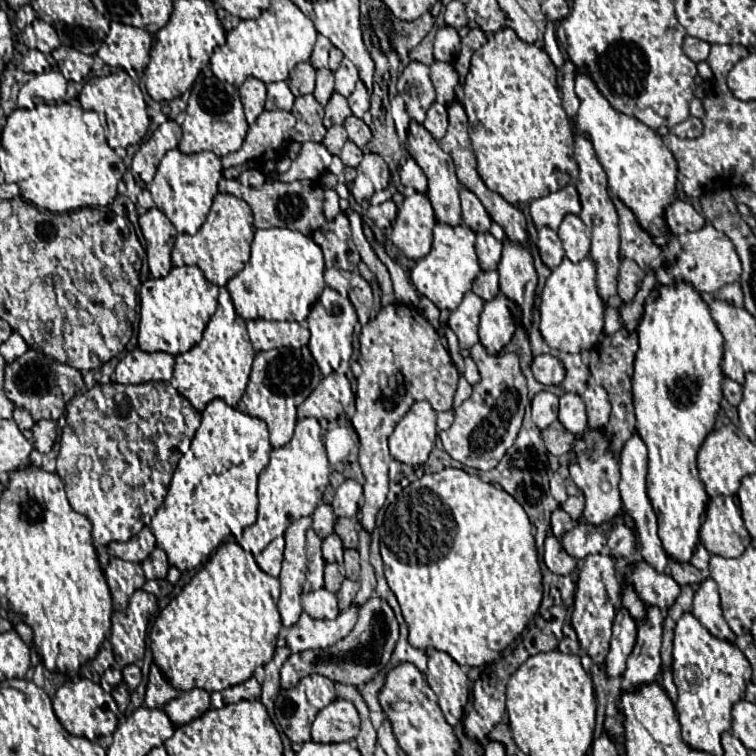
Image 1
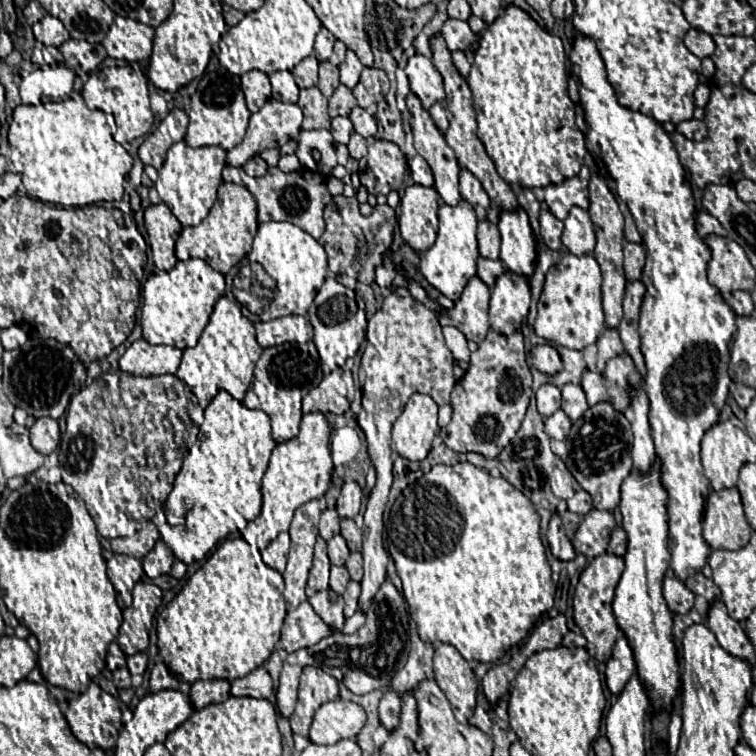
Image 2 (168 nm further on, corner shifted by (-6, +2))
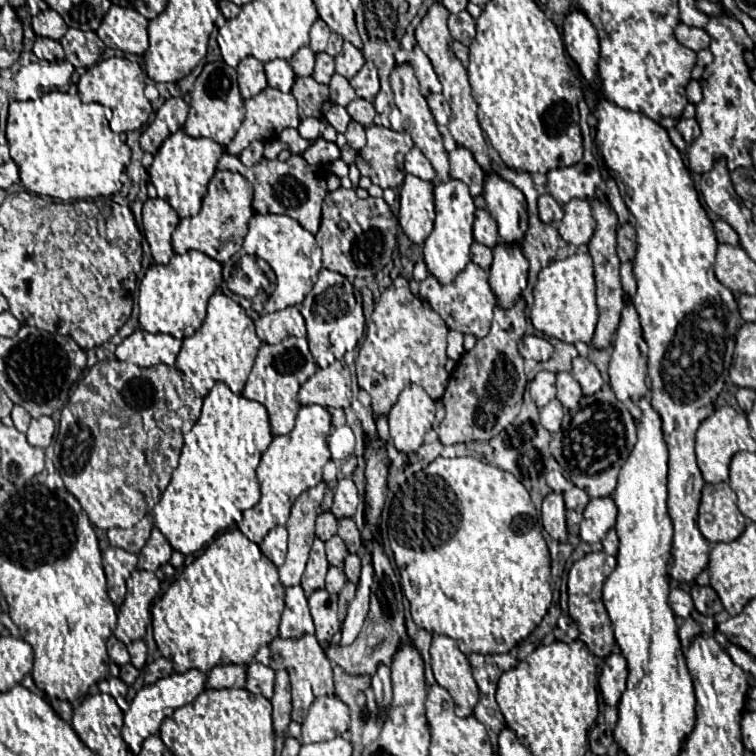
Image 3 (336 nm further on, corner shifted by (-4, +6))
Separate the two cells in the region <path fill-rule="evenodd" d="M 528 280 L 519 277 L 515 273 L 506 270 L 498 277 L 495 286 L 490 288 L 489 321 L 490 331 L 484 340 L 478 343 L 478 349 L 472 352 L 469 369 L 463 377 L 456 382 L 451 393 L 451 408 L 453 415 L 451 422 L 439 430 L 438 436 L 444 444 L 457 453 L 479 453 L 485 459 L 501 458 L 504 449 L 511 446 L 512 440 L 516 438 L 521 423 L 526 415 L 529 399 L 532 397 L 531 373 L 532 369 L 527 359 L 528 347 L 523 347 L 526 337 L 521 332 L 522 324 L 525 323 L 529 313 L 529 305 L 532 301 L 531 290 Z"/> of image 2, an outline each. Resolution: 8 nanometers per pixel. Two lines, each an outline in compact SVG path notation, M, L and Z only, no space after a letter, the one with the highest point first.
M506 270L490 288L490 330L512 335L520 330L529 313L532 301L528 280Z
M521 329L512 335L501 335L496 331L490 330L484 340L478 343L478 349L472 352L469 369L463 377L456 382L451 393L451 408L453 415L451 422L446 427L439 430L438 436L444 444L457 453L479 453L485 459L501 458L504 449L511 446L512 440L516 438L521 423L526 415L529 399L532 397L531 373L532 369L527 359L528 347L523 347L523 340L526 337Z

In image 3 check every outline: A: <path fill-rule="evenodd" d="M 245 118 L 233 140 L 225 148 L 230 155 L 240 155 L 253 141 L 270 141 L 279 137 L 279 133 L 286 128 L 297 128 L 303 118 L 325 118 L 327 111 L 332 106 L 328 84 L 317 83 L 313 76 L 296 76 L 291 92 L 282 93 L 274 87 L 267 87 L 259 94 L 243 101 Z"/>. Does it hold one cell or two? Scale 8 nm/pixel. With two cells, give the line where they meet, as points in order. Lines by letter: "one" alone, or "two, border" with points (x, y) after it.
A: two, border (290, 92), (297, 103), (298, 115), (301, 118)

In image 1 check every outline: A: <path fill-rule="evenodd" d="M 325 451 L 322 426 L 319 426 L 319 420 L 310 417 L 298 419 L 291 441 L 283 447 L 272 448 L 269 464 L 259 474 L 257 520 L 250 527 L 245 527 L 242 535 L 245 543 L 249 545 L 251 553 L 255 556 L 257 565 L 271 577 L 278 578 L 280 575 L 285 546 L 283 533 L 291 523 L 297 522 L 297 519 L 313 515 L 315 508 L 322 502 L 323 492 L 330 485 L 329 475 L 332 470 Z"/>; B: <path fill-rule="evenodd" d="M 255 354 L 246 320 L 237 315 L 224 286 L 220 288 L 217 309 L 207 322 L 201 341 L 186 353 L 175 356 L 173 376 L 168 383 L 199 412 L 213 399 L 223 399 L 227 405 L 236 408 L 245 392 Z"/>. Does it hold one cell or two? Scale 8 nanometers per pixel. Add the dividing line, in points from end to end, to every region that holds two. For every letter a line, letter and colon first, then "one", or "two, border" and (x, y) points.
A: two, border (282, 536), (279, 535), (273, 538), (255, 556)
B: one

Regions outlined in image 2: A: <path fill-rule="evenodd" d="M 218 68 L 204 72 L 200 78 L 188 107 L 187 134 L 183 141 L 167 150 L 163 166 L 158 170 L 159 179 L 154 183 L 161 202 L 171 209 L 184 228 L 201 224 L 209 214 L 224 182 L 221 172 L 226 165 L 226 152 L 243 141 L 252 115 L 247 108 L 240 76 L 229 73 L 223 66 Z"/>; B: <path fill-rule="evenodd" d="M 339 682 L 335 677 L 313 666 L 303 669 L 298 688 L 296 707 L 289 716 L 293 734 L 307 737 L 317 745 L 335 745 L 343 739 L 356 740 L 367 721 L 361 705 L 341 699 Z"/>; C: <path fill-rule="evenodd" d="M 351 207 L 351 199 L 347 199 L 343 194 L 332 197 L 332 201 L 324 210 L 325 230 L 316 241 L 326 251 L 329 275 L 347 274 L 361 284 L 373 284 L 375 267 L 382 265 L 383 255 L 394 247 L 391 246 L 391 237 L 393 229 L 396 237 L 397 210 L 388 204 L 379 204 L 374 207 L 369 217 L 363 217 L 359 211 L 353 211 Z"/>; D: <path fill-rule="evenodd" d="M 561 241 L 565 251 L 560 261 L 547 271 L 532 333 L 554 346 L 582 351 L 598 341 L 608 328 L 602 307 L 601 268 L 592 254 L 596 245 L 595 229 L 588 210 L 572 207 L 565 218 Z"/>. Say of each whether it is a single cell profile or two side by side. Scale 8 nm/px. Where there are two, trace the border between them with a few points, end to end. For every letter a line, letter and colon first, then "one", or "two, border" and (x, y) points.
A: two, border (184, 139), (190, 146), (216, 145), (226, 151)
B: two, border (339, 695), (337, 698), (326, 701), (314, 713), (308, 737)
C: one
D: two, border (565, 251), (567, 250), (577, 255), (591, 254)

